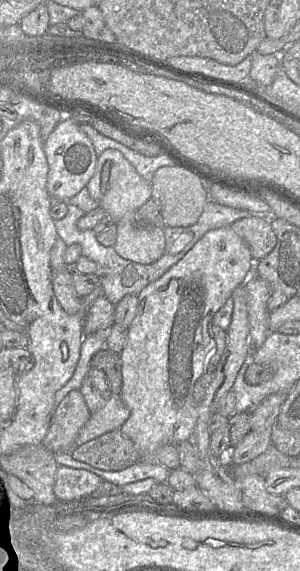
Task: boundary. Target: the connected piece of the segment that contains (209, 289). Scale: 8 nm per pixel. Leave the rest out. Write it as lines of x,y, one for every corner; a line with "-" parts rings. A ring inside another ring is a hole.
220,227
206,232
176,264
139,293
137,314
128,328
127,341
120,353
121,398
130,411
120,430
134,443
139,460
143,454
161,445
175,445
193,435
198,417
194,386
215,350
210,333
210,326
214,325
212,318
235,288
255,276
254,262
248,246
231,227

